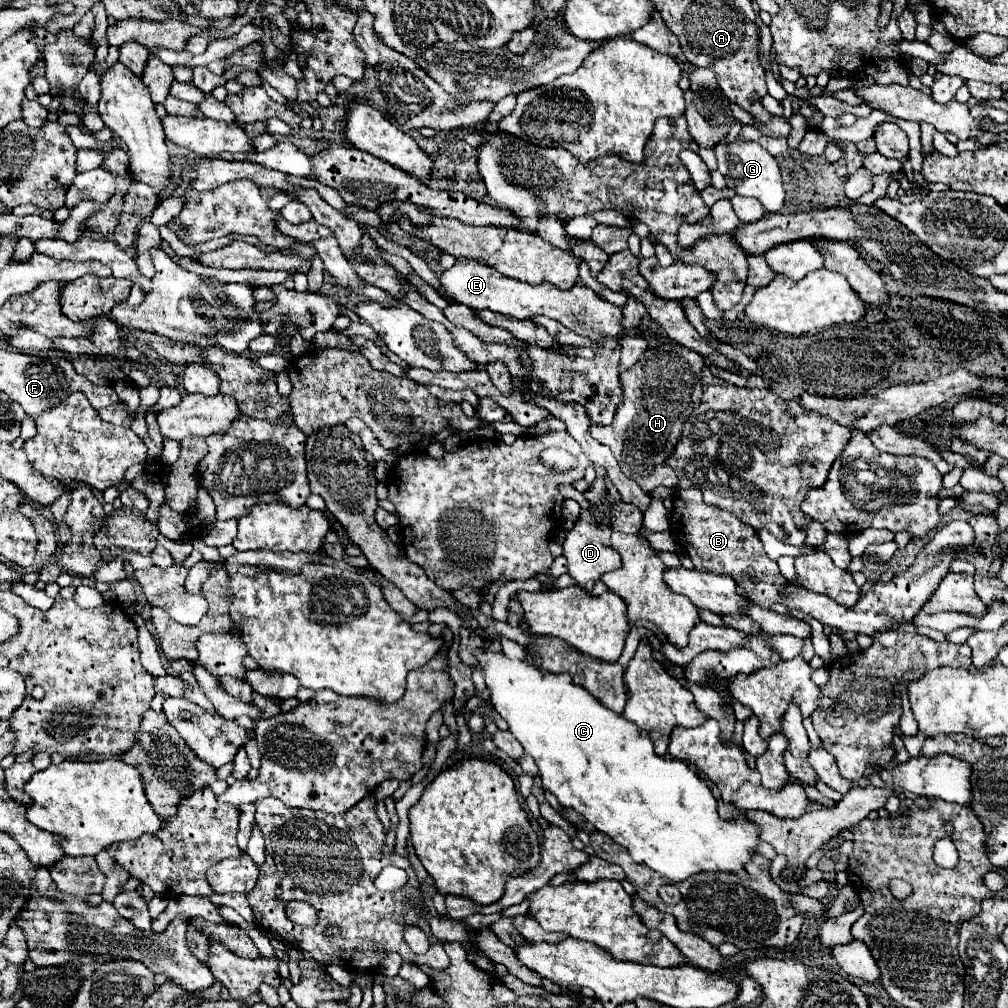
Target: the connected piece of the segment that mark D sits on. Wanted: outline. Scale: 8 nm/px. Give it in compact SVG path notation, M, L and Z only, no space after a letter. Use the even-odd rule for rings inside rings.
M595 480L589 486L589 490L583 492L583 496L587 496L591 508L581 508L581 514L575 520L575 526L567 532L567 538L563 542L563 556L567 558L567 568L569 568L569 574L575 578L575 582L583 590L591 592L591 588L599 580L599 576L619 568L621 556L615 548L611 548L611 542L609 542L611 532L613 532L611 530L611 506L613 506L613 502L611 502L611 496L609 496L605 482Z

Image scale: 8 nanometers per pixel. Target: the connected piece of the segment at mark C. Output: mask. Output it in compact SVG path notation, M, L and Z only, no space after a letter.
M485 648L473 650L477 668L483 672L491 706L507 722L509 732L521 742L525 754L533 756L539 766L543 788L555 794L559 804L575 810L599 832L609 834L625 846L635 862L647 864L651 870L681 882L695 872L739 872L751 860L759 840L759 828L745 818L723 820L717 814L717 800L705 780L685 762L657 756L647 732L635 728L623 714L611 712L601 700L591 696L587 688L573 684L569 674L553 674L543 668L533 668L531 662L507 658L503 652Z

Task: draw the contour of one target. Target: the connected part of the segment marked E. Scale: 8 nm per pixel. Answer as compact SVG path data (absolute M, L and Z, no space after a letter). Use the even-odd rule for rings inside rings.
M457 260L453 268L443 270L439 274L439 282L441 282L443 298L447 302L465 304L471 310L487 308L491 312L497 312L503 316L513 316L519 320L531 318L535 314L545 314L545 316L561 322L569 330L577 332L579 336L593 338L593 340L617 338L621 334L621 318L623 318L621 308L599 298L587 286L583 286L583 288L573 286L571 290L561 290L561 288L555 288L553 284L547 284L547 282L527 284L527 282L509 278L479 260ZM591 300L593 300L593 306L591 306Z

